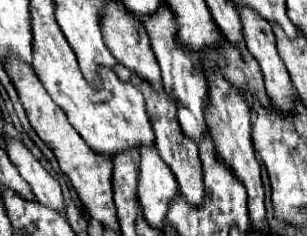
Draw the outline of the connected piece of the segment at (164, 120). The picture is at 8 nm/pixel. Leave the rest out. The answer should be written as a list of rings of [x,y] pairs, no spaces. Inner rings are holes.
[[[117,63],[117,77],[121,81],[139,81],[141,93],[145,97],[145,107],[147,107],[147,115],[155,133],[155,145],[159,149],[161,159],[169,165],[169,169],[173,171],[177,183],[179,183],[179,191],[181,195],[191,203],[191,205],[199,205],[203,201],[203,171],[201,171],[201,161],[199,161],[199,151],[197,145],[191,139],[185,139],[185,135],[181,135],[181,127],[177,123],[177,107],[173,107],[173,99],[169,99],[169,95],[165,91],[153,91],[149,87],[149,83],[145,83],[145,79],[141,79],[139,75],[133,75],[133,71],[125,69],[125,65]]]

